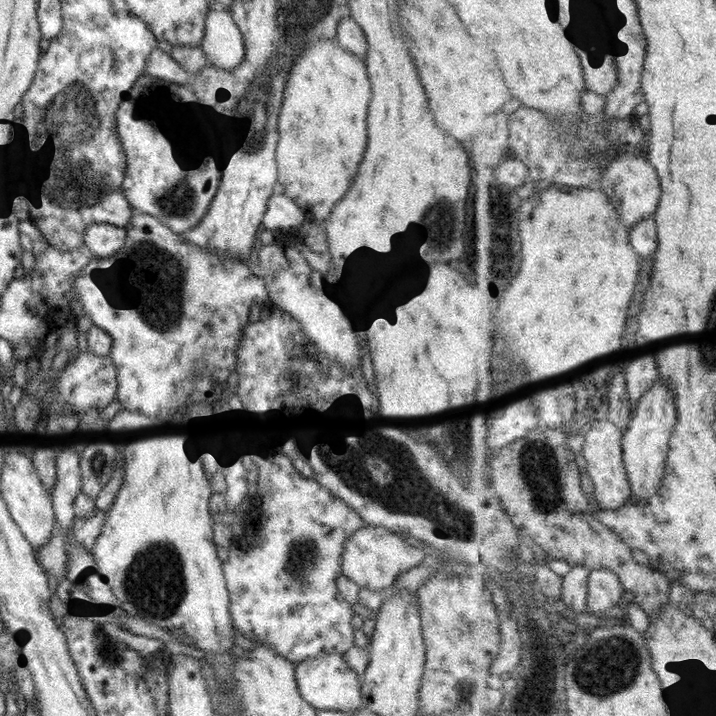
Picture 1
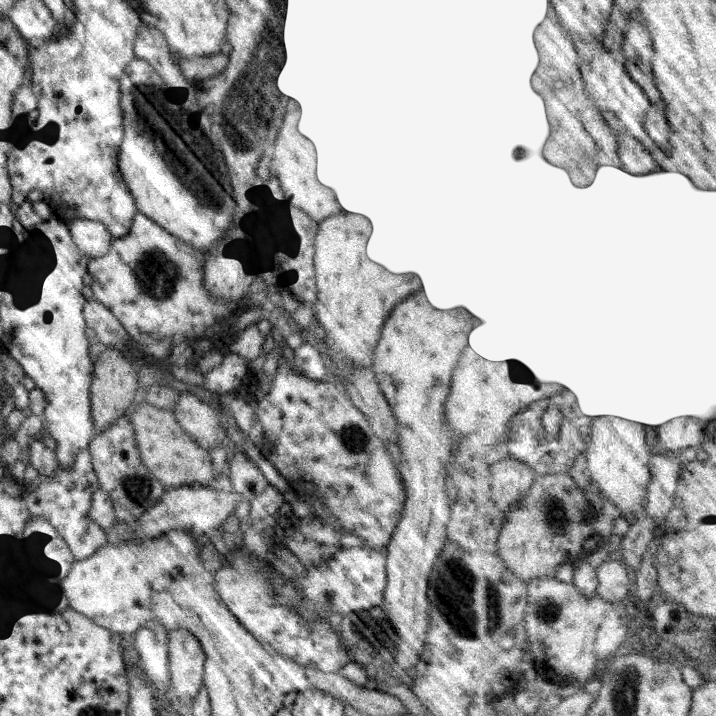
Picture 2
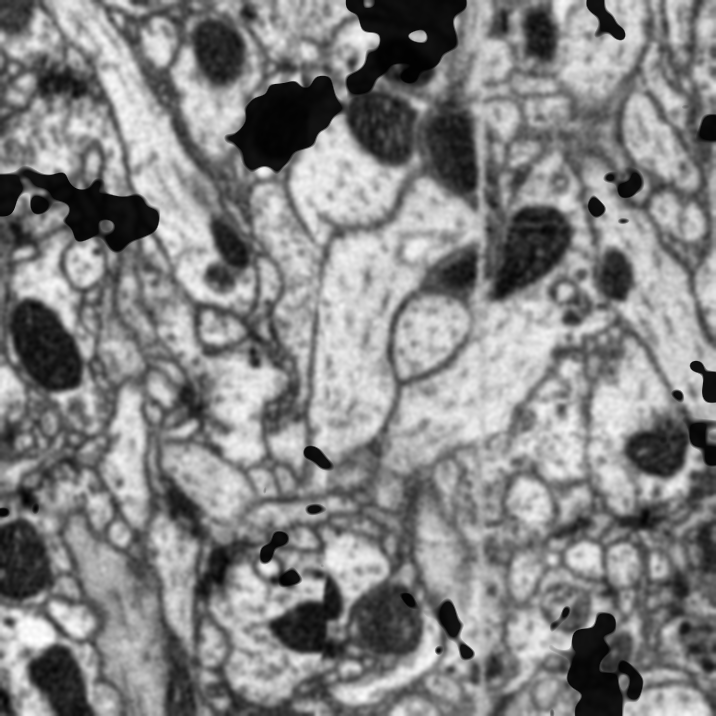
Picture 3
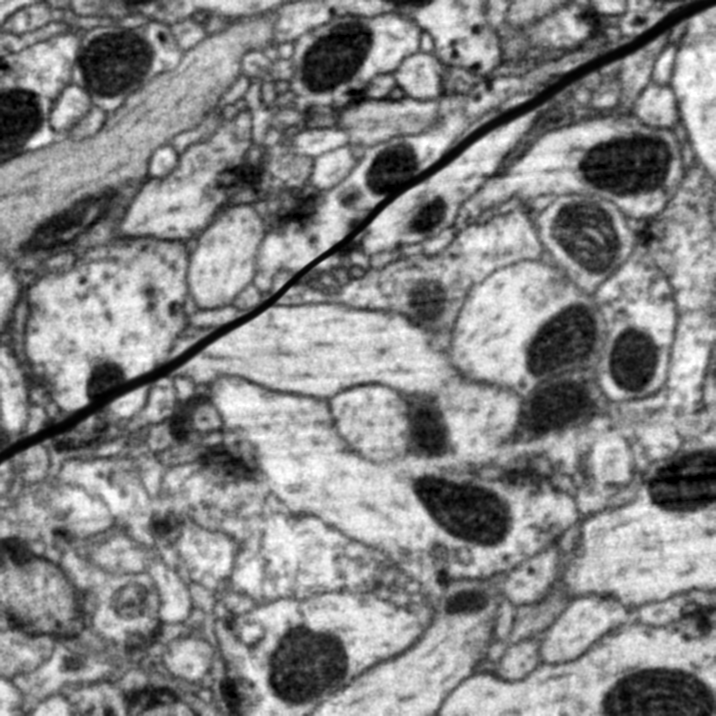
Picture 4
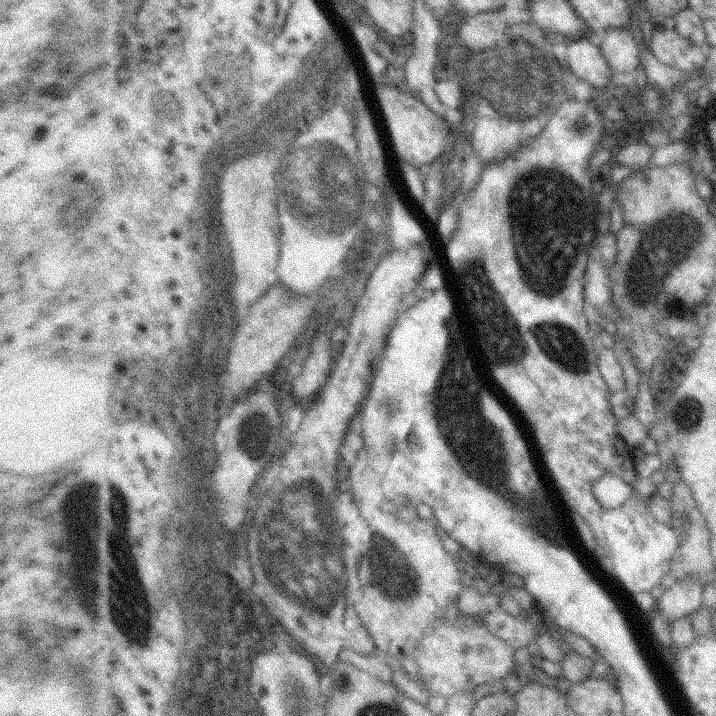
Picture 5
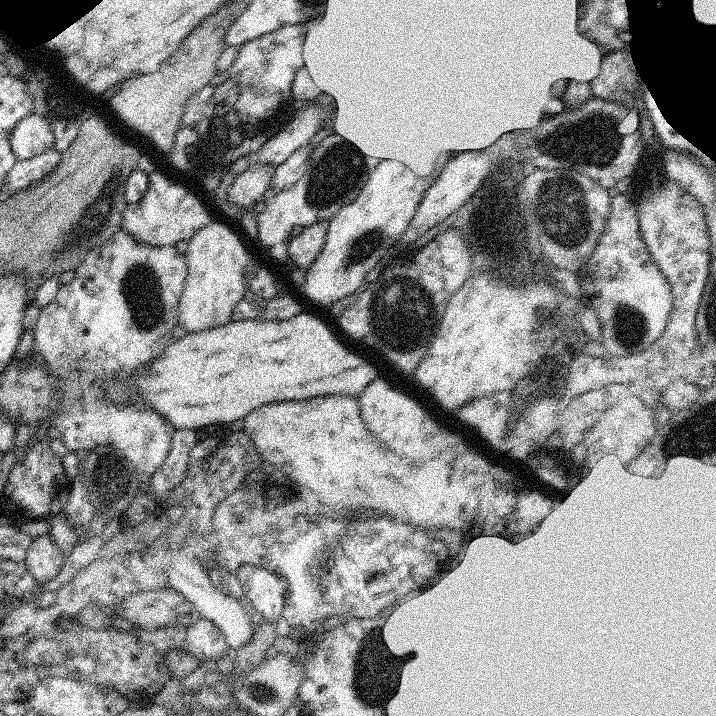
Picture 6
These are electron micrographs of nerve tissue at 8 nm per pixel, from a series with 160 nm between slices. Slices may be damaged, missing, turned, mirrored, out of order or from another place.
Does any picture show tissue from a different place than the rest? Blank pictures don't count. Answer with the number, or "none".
5

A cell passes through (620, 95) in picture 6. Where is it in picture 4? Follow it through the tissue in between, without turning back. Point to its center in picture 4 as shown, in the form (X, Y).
(656, 106)

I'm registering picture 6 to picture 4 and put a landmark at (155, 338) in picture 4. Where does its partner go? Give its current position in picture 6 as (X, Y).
(154, 357)

